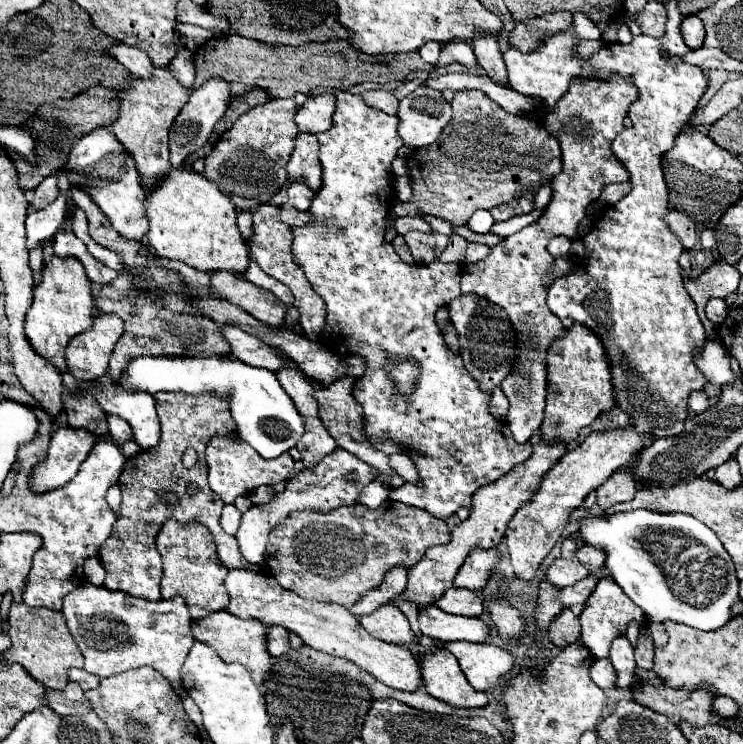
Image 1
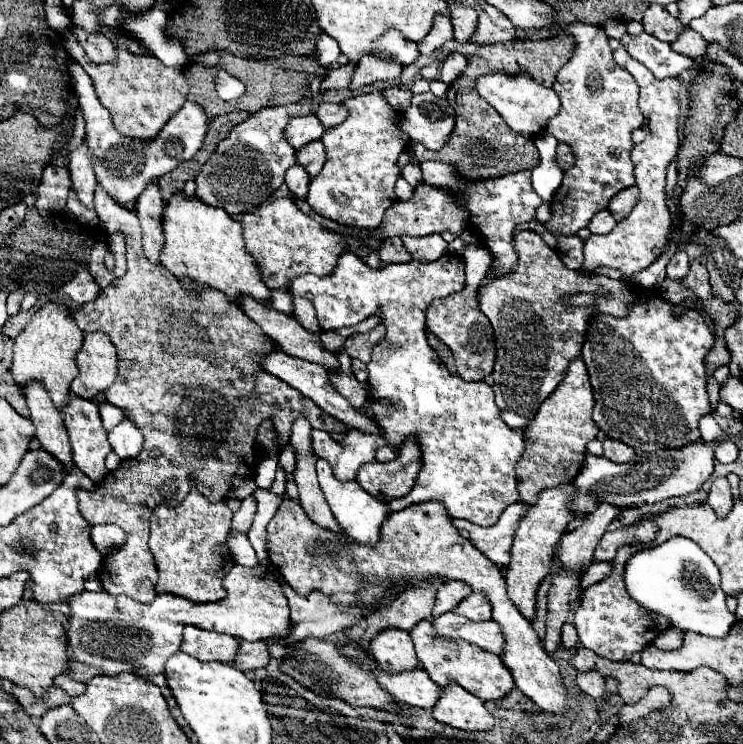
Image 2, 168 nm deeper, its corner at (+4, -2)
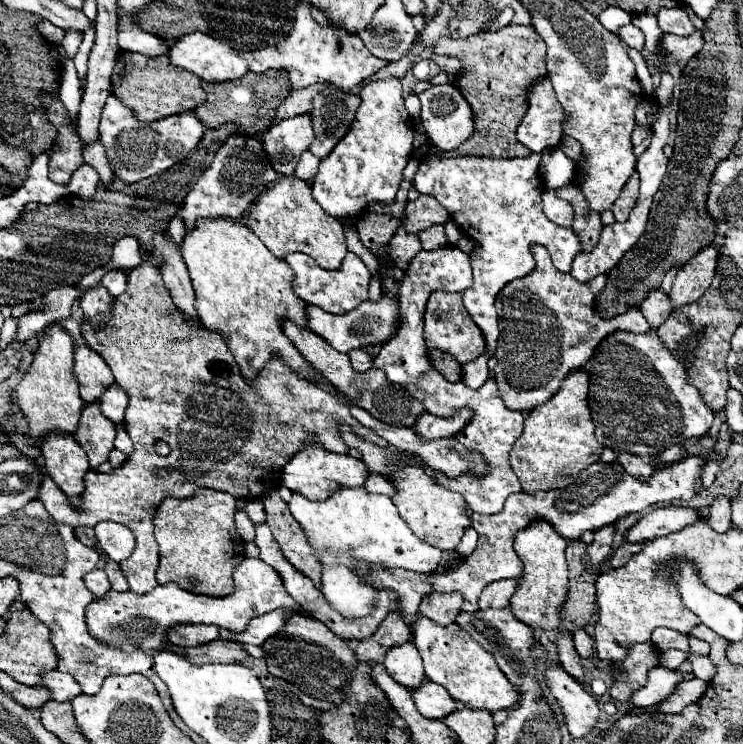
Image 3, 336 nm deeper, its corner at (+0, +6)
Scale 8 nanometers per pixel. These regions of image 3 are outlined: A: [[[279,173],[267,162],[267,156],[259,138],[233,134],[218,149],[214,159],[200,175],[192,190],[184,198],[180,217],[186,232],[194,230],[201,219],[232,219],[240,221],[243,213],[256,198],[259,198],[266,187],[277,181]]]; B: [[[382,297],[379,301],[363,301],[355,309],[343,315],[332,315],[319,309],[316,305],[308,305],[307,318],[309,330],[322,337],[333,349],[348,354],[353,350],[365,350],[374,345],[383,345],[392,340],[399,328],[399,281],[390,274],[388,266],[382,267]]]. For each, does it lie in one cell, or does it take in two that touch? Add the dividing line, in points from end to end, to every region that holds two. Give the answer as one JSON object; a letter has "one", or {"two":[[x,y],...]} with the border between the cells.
{"A":"one","B":"one"}

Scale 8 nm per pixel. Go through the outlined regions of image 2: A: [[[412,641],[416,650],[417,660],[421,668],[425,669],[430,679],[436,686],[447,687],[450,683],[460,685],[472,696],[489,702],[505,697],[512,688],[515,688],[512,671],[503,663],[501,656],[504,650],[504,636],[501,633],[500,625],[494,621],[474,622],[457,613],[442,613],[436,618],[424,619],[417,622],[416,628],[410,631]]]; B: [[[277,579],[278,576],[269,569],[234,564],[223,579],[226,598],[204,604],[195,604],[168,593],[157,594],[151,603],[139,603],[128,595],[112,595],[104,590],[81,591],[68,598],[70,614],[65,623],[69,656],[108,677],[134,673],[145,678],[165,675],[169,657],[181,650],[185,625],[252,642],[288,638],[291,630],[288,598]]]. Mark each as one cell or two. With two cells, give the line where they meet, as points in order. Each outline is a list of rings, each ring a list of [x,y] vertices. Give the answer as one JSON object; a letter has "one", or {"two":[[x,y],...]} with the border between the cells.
{"A":{"two":[[431,620],[430,624],[433,629],[442,636],[467,640],[486,651],[500,656]]},"B":"one"}

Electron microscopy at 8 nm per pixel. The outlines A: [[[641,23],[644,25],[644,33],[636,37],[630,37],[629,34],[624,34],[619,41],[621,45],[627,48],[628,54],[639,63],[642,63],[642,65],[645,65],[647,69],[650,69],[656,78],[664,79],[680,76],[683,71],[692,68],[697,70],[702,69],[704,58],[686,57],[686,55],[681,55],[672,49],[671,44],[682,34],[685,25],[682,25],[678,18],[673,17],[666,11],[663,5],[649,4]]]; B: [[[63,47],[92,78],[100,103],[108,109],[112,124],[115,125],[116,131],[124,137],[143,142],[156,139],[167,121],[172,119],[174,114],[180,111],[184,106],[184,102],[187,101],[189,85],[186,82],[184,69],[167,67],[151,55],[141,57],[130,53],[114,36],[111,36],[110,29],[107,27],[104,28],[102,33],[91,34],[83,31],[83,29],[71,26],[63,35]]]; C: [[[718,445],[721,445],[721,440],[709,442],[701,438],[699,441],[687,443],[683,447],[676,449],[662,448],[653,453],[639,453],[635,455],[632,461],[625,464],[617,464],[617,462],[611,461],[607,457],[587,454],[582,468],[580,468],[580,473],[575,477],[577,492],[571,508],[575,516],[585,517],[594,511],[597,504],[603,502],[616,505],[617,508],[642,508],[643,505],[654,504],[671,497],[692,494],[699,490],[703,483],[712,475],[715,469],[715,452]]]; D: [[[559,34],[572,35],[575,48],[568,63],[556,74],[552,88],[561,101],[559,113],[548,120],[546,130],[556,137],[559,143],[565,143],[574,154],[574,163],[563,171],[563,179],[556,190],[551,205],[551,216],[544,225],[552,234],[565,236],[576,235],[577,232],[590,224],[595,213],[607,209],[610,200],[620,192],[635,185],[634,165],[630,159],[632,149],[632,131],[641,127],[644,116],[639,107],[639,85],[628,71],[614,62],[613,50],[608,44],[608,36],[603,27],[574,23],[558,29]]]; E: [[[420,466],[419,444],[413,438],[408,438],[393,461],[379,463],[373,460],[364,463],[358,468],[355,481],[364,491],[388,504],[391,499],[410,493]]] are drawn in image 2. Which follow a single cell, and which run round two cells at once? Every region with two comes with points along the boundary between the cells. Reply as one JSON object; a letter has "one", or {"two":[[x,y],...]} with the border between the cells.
{"A":{"two":[[644,32],[648,32],[670,44]]},"B":{"two":[[70,28],[86,56],[96,63],[112,61],[116,57],[116,49],[102,33]]},"C":"one","D":"one","E":"one"}

